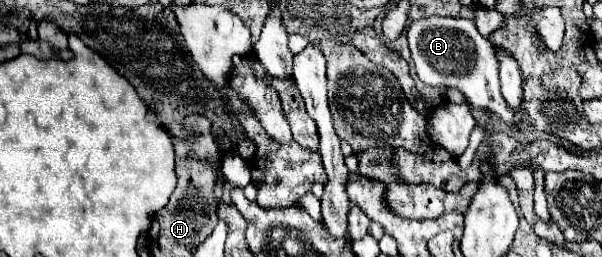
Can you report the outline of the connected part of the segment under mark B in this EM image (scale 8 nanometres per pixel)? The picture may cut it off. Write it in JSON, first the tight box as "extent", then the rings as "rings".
{"extent":[407,16,511,126],"rings":[[[431,16],[411,22],[407,36],[421,82],[429,86],[457,88],[471,106],[495,112],[511,126],[511,110],[507,110],[499,90],[499,60],[495,56],[495,46],[479,34],[473,20]]]}

